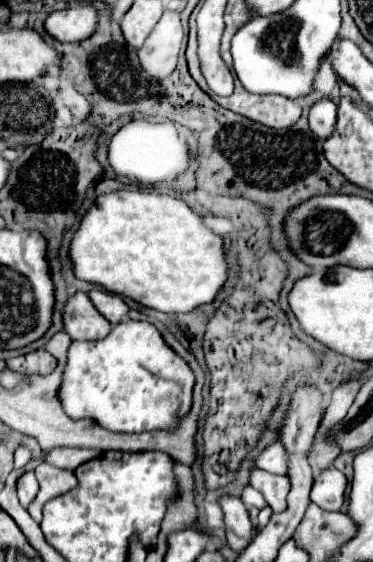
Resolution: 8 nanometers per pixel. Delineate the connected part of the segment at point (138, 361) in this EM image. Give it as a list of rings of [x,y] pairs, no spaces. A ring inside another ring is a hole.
[[[125,320],[113,326],[109,338],[101,342],[73,342],[59,390],[59,398],[69,418],[91,418],[111,432],[151,432],[177,430],[177,424],[189,414],[193,402],[195,376],[189,364],[163,340],[161,332],[149,322]]]

